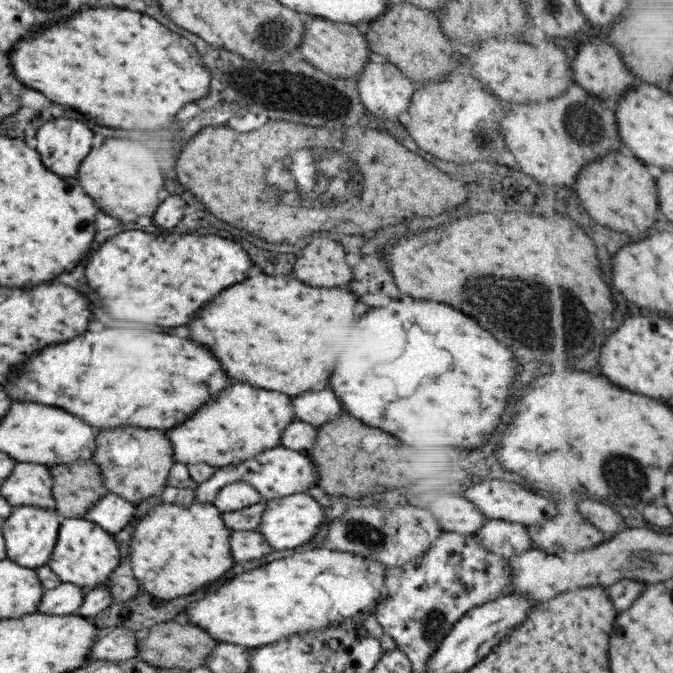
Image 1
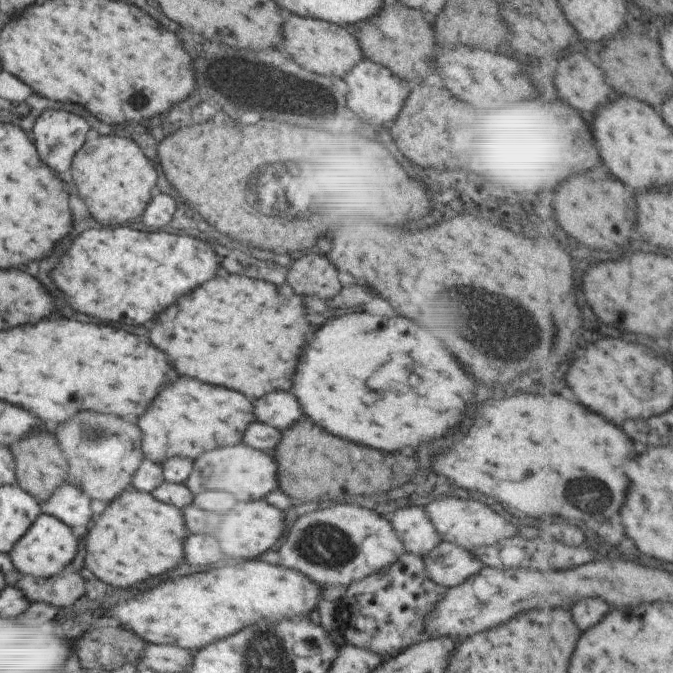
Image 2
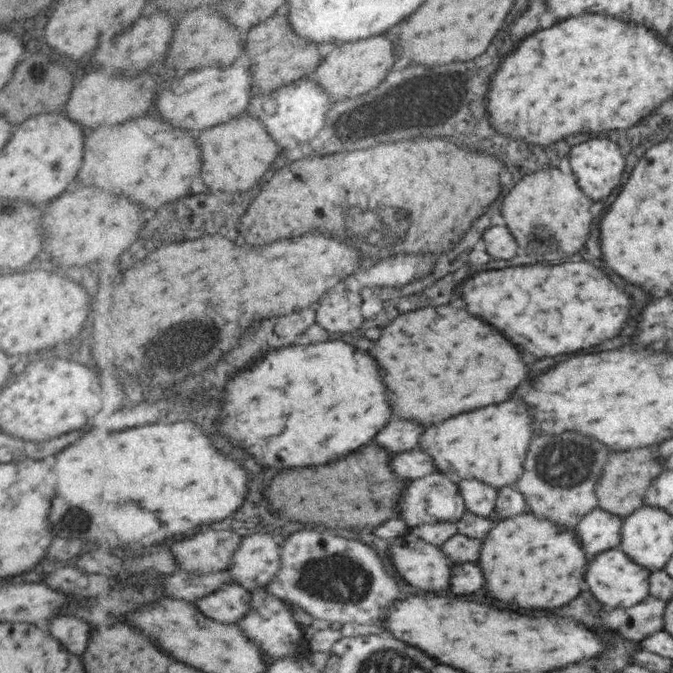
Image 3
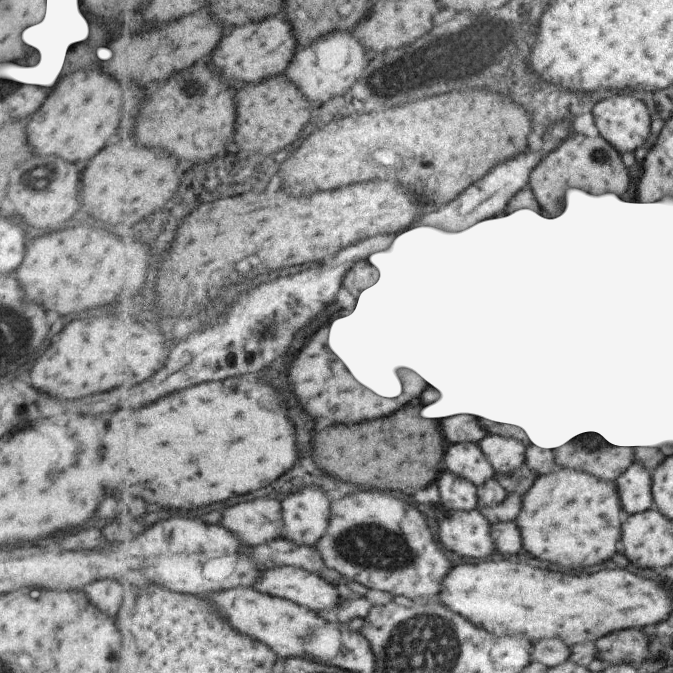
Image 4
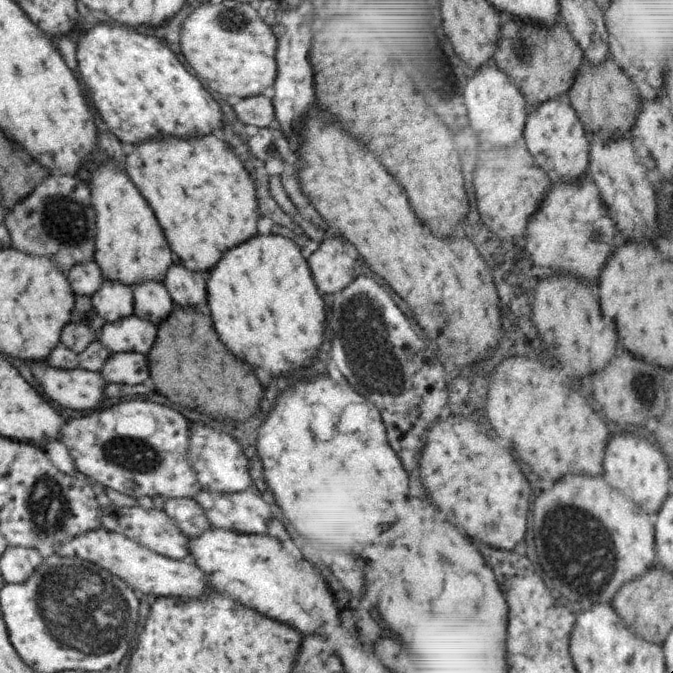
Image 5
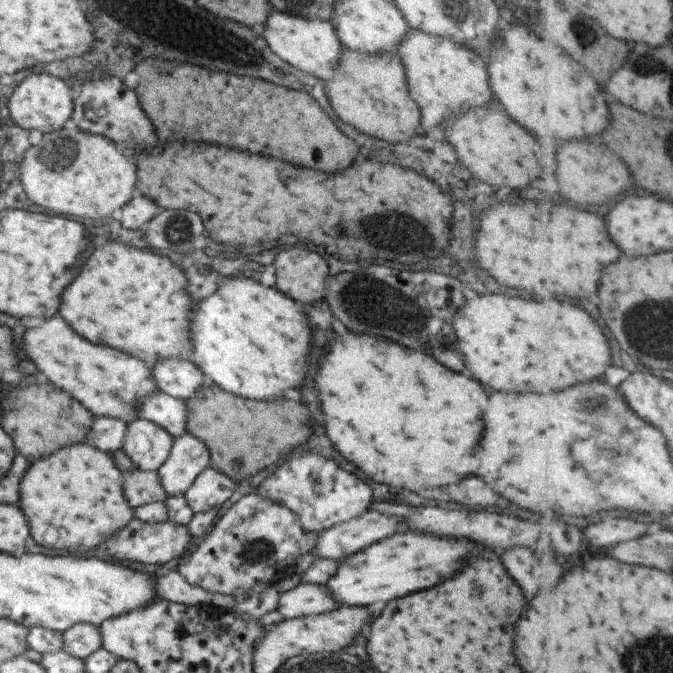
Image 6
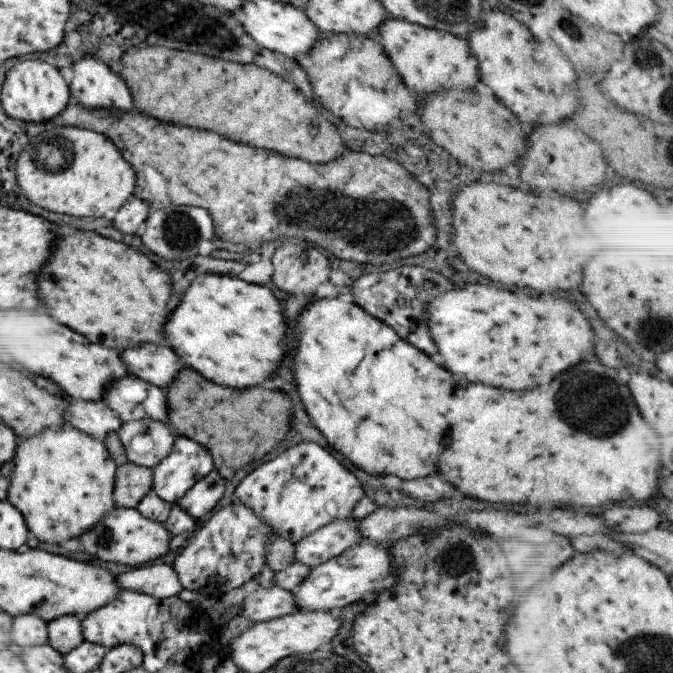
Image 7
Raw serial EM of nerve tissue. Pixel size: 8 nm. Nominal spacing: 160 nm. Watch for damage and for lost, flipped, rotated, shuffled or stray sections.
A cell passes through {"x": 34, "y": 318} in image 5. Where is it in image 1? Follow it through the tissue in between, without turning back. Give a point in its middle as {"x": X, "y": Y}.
{"x": 174, "y": 550}

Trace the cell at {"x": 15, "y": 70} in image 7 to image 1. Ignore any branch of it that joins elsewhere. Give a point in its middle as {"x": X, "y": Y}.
{"x": 62, "y": 144}

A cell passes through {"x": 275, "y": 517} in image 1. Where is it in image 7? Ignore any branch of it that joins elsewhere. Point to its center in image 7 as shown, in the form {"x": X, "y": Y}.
{"x": 124, "y": 536}

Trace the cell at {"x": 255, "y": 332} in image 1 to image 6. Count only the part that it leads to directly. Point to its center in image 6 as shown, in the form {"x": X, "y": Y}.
{"x": 136, "y": 301}

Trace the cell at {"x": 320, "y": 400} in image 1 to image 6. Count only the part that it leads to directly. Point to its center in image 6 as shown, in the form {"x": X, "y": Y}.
{"x": 179, "y": 379}

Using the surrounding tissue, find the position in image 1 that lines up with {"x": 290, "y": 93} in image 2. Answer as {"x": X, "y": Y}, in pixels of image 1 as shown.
{"x": 287, "y": 84}

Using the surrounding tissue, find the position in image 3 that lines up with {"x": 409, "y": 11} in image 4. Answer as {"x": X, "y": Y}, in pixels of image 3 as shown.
{"x": 391, "y": 44}

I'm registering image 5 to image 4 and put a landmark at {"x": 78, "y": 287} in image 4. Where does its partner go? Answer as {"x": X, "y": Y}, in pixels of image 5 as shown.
{"x": 549, "y": 462}

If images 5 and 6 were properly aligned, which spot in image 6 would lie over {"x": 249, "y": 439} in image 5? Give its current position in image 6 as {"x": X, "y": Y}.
{"x": 350, "y": 464}

